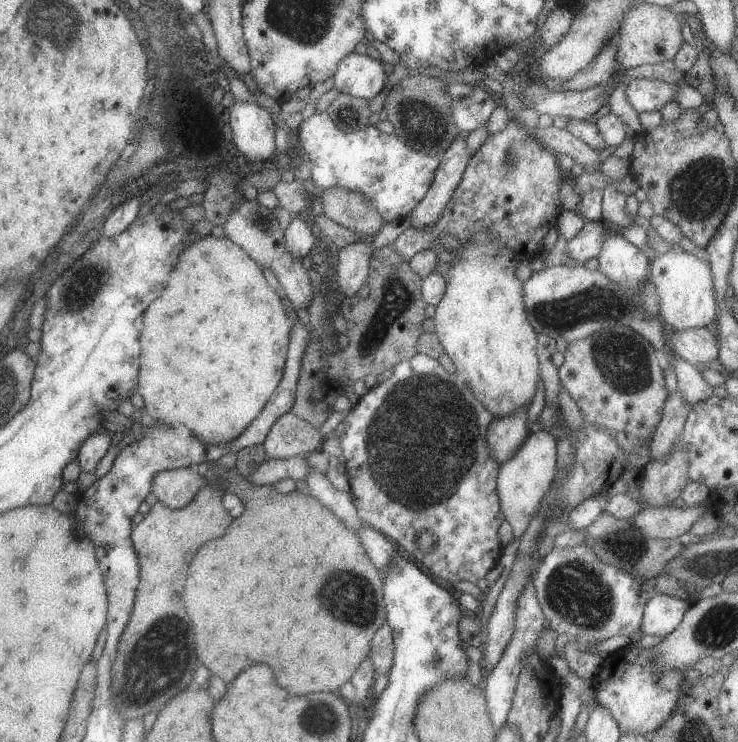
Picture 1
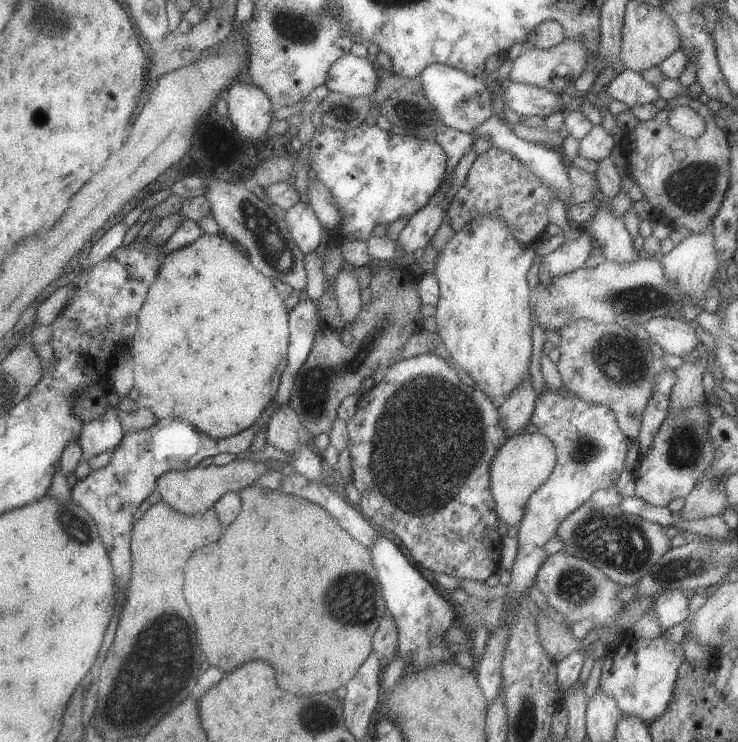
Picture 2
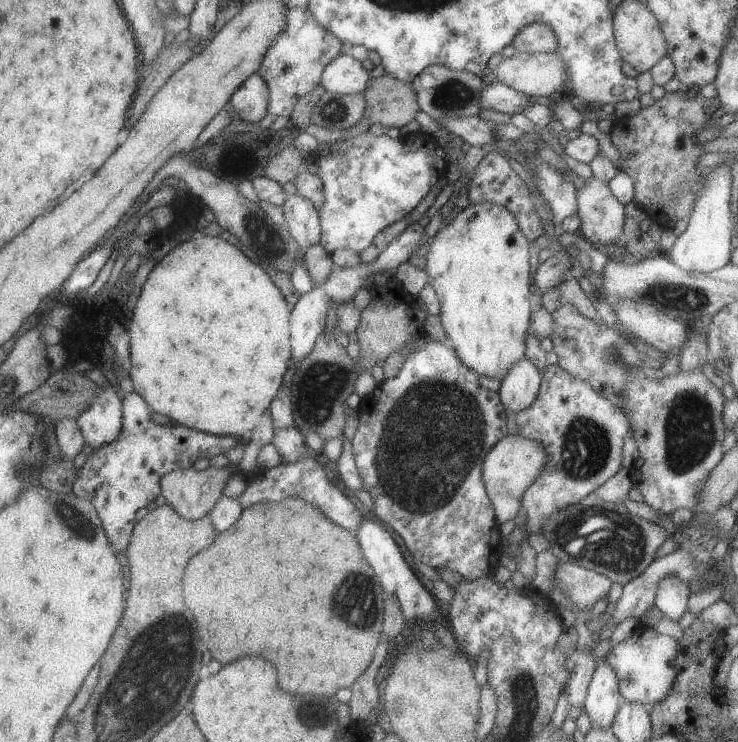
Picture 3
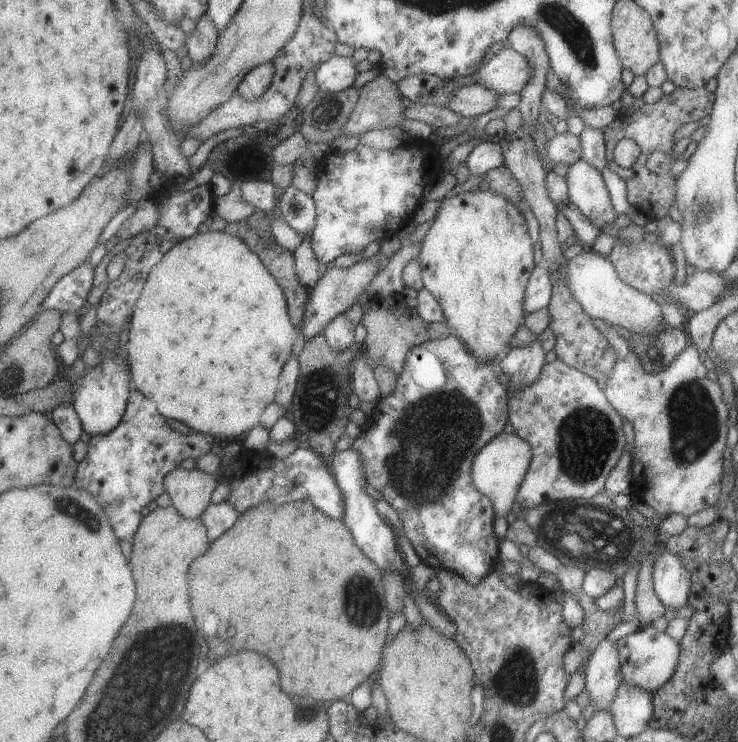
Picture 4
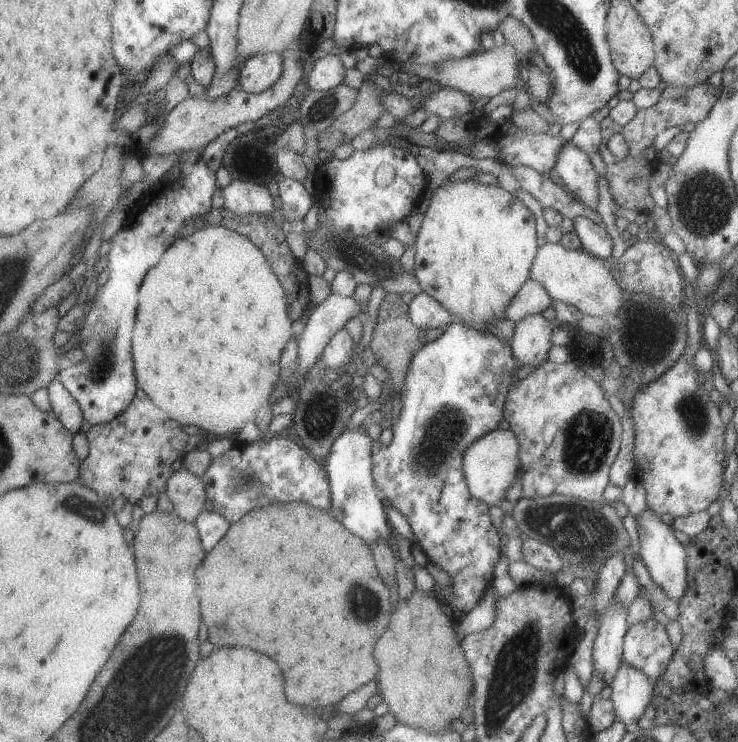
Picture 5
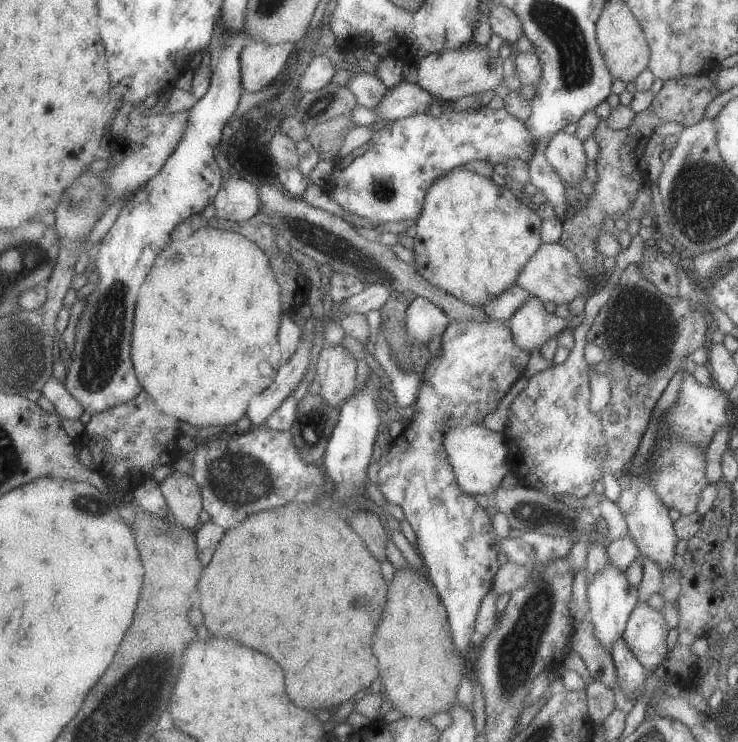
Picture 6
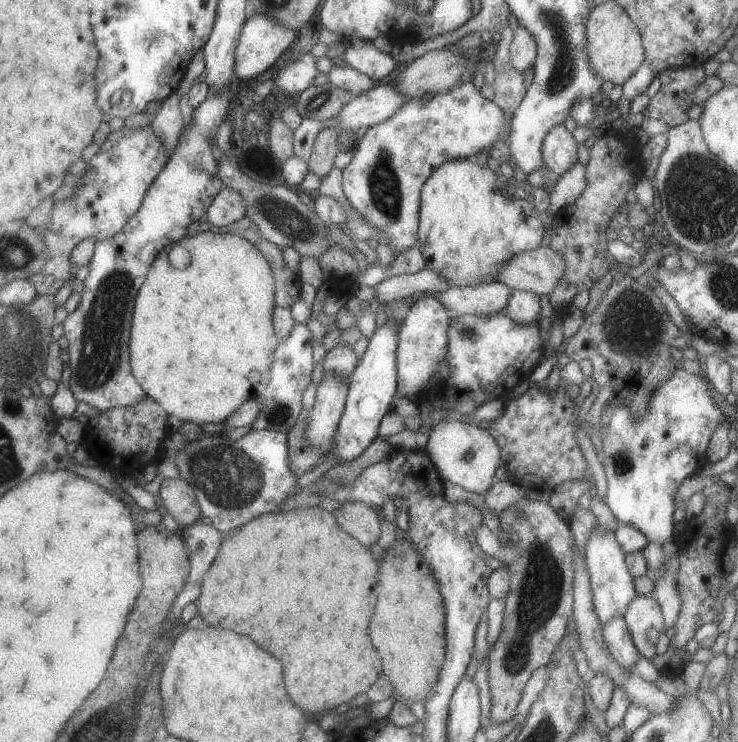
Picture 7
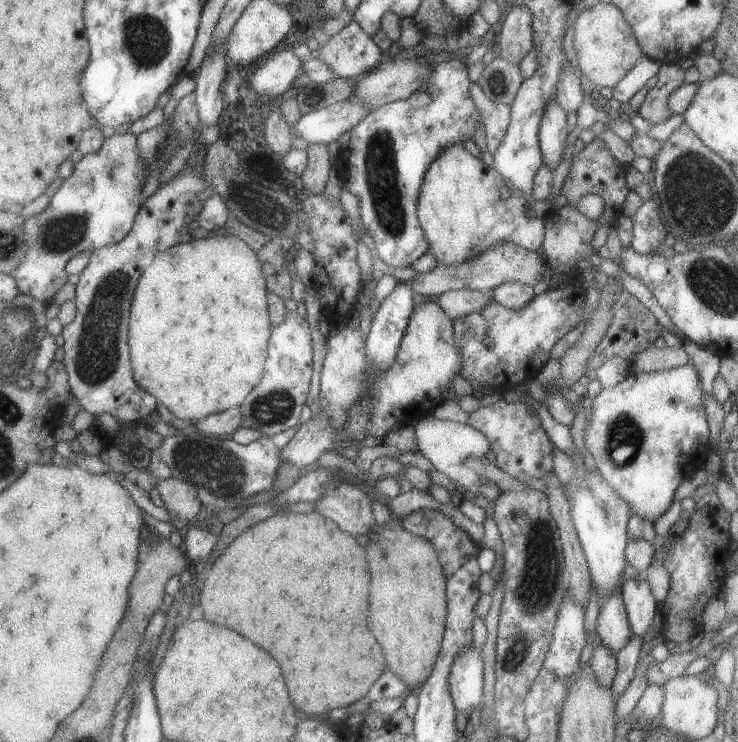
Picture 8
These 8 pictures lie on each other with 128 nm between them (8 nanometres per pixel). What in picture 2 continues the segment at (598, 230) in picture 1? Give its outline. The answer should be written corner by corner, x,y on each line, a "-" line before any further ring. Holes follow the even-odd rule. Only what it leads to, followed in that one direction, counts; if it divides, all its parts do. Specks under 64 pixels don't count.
582,228
580,235
574,240
565,240
564,243
550,254
543,256
546,271
550,277
562,276
584,267
586,260
593,255
595,249
594,238
588,230

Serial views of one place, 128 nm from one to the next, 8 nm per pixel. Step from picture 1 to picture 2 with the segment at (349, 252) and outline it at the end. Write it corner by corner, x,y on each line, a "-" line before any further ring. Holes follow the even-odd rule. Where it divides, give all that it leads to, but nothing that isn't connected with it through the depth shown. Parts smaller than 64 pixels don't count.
346,264
338,274
336,282
333,285
336,302
338,303
340,314
344,322
351,323
356,318
362,300
360,299
360,286
358,277
355,275
356,266

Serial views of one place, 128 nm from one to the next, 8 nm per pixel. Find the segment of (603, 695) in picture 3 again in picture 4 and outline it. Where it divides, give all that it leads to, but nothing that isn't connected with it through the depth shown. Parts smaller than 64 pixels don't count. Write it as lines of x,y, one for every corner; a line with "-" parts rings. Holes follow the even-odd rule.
602,640
586,665
584,690
595,712
611,712
610,706
622,682
618,648
612,640

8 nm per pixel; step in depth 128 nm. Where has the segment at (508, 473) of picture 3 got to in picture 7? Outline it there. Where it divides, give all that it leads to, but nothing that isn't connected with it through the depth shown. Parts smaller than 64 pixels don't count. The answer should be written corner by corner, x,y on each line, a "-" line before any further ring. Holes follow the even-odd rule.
462,421
436,423
430,432
426,446
428,459
437,469
444,482
448,481
462,487
465,491
485,495
493,486
492,476
502,466
500,448
488,430
479,428
474,423

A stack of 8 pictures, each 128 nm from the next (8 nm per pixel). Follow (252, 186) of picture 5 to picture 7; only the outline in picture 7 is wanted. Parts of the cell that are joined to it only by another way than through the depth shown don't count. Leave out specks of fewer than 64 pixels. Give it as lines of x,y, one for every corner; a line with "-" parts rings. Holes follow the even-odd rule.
225,186
215,197
208,208
208,222
216,228
238,222
246,217
246,204
240,196
240,192
234,192
232,188

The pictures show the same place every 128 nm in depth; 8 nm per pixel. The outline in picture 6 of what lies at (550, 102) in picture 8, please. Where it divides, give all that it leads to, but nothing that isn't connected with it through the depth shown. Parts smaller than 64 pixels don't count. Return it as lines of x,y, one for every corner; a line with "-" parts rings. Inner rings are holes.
558,131
548,142
545,156
564,184
578,188
582,178
586,178
588,159
584,143
576,135

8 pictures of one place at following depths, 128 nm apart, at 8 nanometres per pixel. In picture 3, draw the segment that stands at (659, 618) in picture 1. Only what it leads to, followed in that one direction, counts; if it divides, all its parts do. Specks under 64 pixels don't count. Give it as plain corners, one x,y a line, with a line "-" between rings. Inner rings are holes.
673,574
658,584
654,606
662,611
664,617
678,622
688,610
690,594
692,594
691,588

